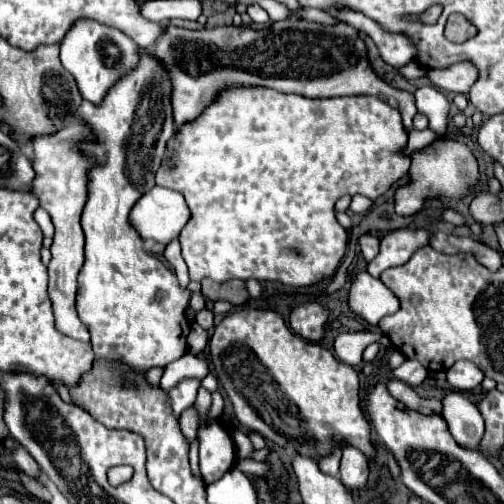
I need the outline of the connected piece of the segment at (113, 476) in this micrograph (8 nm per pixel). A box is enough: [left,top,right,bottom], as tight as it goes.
[108,466,132,486]

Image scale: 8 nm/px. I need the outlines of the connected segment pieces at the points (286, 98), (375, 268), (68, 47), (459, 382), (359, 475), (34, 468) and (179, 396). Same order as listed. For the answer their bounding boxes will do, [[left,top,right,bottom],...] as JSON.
[[156,86,411,286],[368,228,430,278],[60,18,138,104],[446,360,484,390],[340,446,368,490],[14,444,40,478],[168,380,200,416]]

